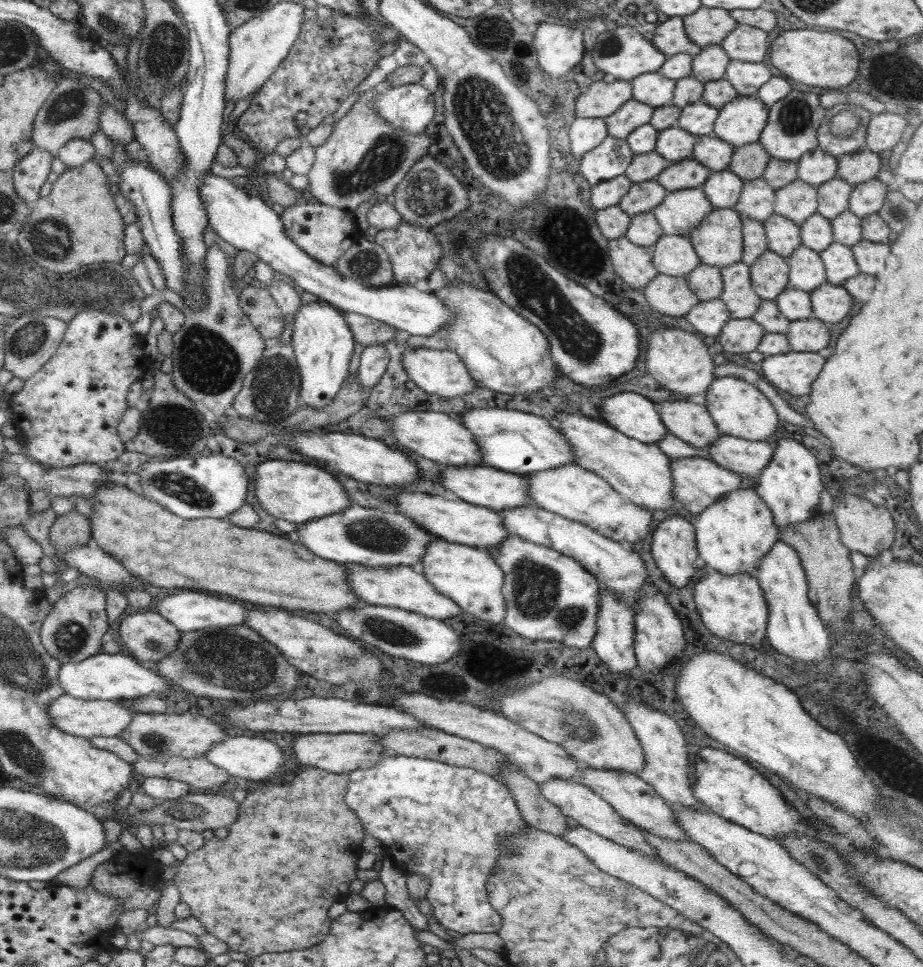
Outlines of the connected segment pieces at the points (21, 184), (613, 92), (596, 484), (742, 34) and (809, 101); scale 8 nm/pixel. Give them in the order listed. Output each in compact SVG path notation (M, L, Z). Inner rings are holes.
M34 147L14 166L11 174L14 191L22 201L30 204L39 199L40 189L47 182L54 157L52 153Z
M607 78L584 89L576 100L576 117L603 119L633 98L630 81Z
M565 464L552 470L541 470L528 475L529 495L534 504L558 513L568 520L585 524L602 536L629 546L650 534L652 512L638 506L614 490L601 476L576 464Z
M747 24L737 27L722 40L720 46L731 58L751 63L762 63L768 54L767 32Z
M791 90L788 96L769 107L767 123L760 134L760 146L772 159L798 162L803 155L818 147L817 128L825 117L825 111L816 94Z

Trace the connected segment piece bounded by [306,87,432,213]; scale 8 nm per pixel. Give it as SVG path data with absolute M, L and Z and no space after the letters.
M381 87L364 91L346 115L334 124L328 140L316 148L312 169L307 175L310 183L306 194L316 198L318 203L353 213L363 202L393 194L410 168L428 155L432 141L426 131L412 136L393 127L377 113L373 102L381 91Z

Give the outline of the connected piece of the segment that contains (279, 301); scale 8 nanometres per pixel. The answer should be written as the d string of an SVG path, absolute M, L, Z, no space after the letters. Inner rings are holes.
M275 278L265 289L268 290L279 309L285 314L285 329L278 339L281 342L291 343L294 319L302 304L300 296L290 284L284 284L284 282L277 281Z

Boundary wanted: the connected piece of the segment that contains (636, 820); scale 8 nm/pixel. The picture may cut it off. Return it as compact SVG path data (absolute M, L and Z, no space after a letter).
M578 764L582 770L578 782L590 788L598 796L601 796L623 819L630 821L639 828L645 828L648 832L682 842L688 839L684 829L677 824L677 818L673 813L673 808L638 774L606 771L605 769L594 769L586 765Z

